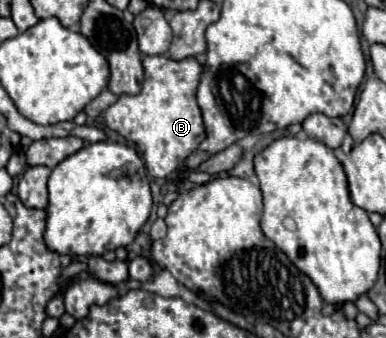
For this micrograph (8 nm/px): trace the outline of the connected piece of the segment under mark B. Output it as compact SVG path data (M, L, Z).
M144 55L142 65L142 91L138 95L120 95L104 113L104 121L112 131L136 145L148 175L154 179L166 179L206 139L202 113L196 103L202 65L194 57L174 61L166 55Z

